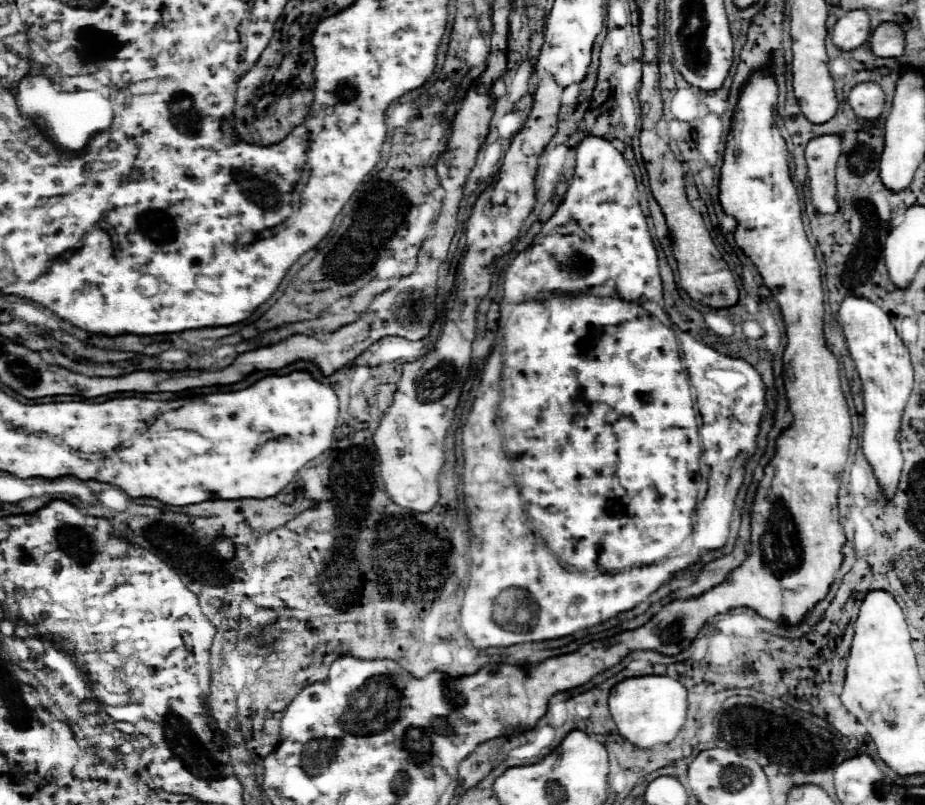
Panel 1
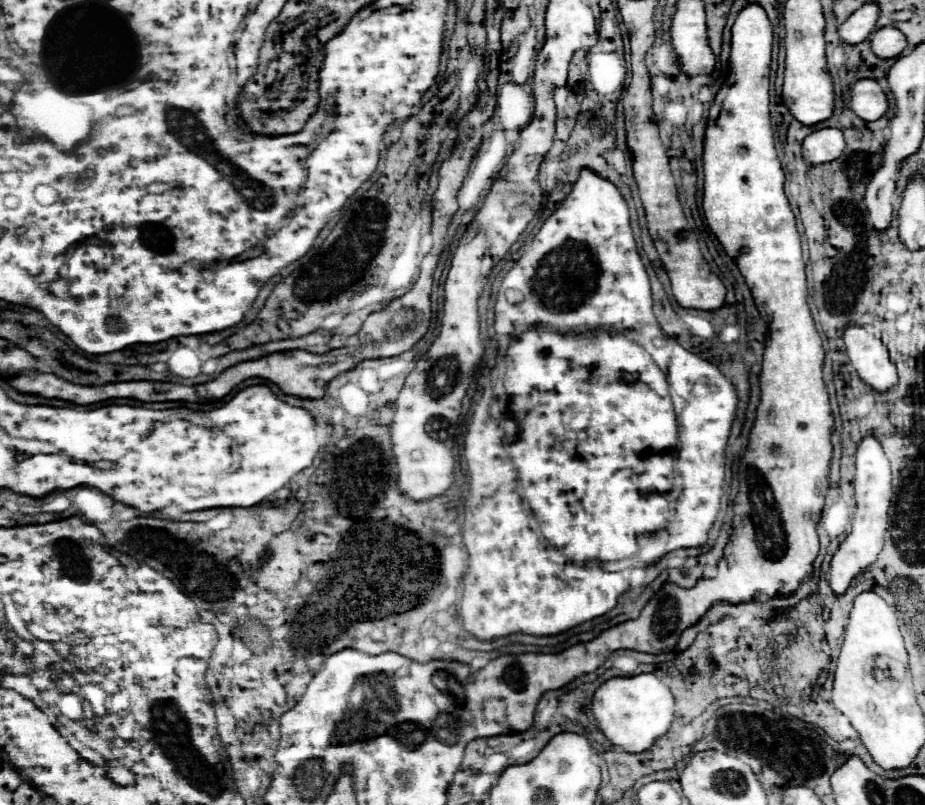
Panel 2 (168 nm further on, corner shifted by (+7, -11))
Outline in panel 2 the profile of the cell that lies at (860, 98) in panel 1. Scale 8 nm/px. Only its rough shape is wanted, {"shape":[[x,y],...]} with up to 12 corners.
{"shape":[[876,80],[852,88],[852,112],[864,122],[882,118],[888,98]]}

